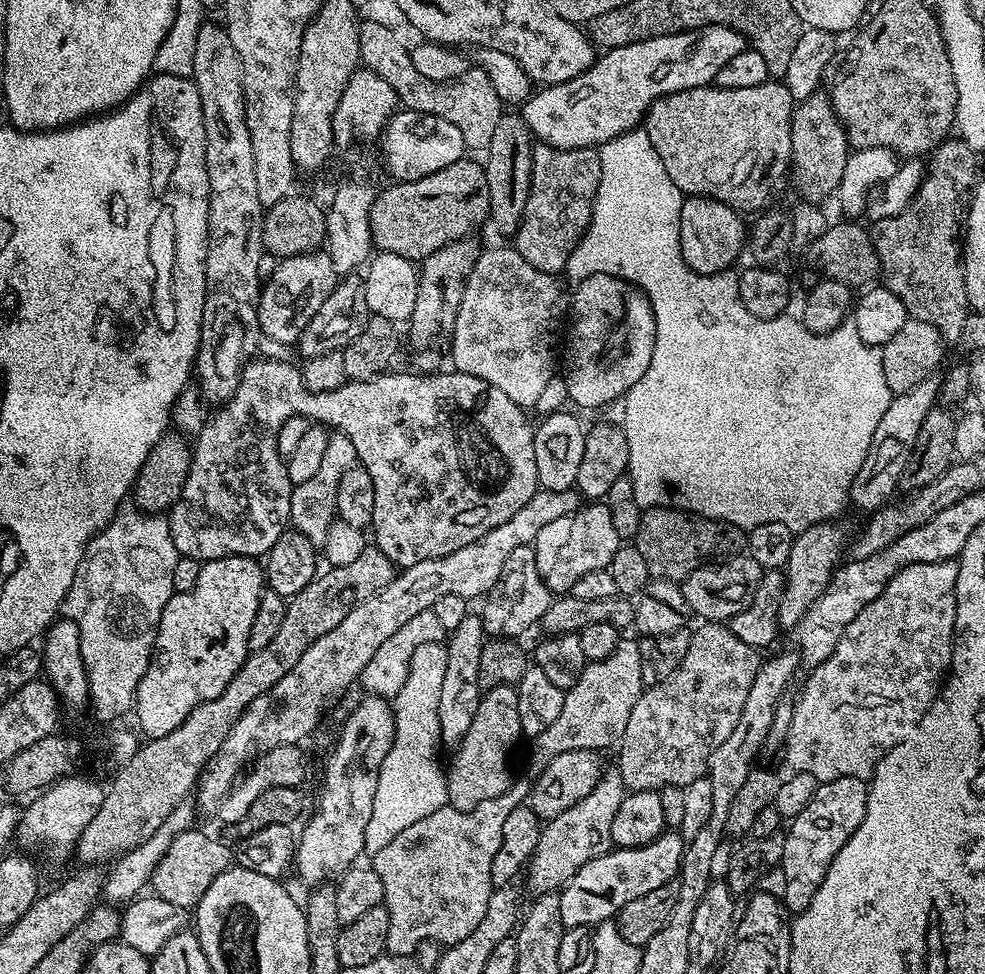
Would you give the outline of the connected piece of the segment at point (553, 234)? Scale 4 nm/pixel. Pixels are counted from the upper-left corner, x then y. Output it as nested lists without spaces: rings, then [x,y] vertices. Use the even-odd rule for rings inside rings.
[[[537,143],[532,149],[532,156],[529,197],[526,198],[525,213],[514,235],[514,247],[522,258],[526,258],[526,262],[530,262],[530,266],[534,266],[534,270],[560,274],[567,269],[570,254],[592,221],[592,208],[596,205],[596,191],[600,185],[600,154],[596,148],[555,148]]]

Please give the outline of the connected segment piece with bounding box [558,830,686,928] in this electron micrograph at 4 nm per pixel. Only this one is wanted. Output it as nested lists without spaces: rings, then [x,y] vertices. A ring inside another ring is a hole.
[[[665,830],[640,848],[613,847],[605,856],[586,862],[586,866],[582,866],[582,870],[559,889],[560,921],[565,928],[592,928],[616,918],[628,902],[641,898],[642,894],[663,884],[671,885],[680,871],[685,843],[679,831]]]

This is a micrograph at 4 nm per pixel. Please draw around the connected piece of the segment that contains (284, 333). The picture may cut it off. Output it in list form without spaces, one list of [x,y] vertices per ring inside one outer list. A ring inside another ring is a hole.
[[[327,251],[304,252],[301,256],[286,256],[272,272],[272,277],[263,281],[258,302],[260,331],[276,344],[295,345],[302,330],[318,314],[318,306],[330,298],[338,283],[338,275]]]

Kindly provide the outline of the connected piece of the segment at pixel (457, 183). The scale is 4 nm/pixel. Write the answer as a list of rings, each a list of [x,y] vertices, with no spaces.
[[[465,158],[434,174],[426,174],[426,178],[392,182],[389,188],[380,188],[369,216],[373,245],[381,252],[422,262],[452,240],[471,237],[472,231],[489,219],[491,210],[484,167],[480,160]]]

